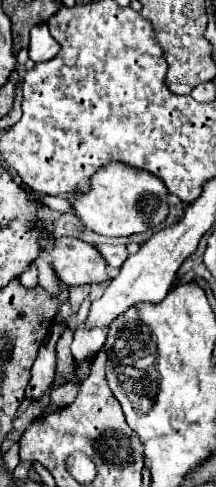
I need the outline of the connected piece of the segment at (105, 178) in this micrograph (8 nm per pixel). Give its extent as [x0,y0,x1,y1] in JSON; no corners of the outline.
[70,162,168,236]

